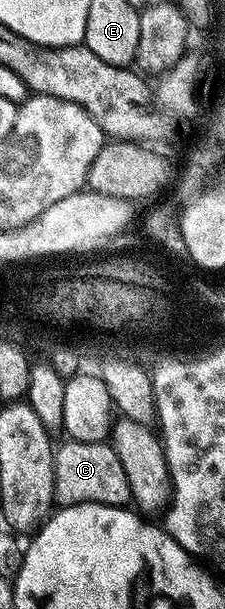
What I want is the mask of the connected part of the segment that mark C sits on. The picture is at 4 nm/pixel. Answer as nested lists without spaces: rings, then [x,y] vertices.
[[[67,439],[66,444],[58,444],[54,450],[54,498],[59,505],[68,504],[112,504],[126,506],[132,497],[128,478],[124,474],[124,466],[120,466],[120,458],[116,450],[106,442],[84,442]]]

